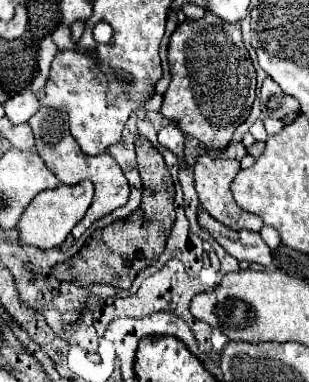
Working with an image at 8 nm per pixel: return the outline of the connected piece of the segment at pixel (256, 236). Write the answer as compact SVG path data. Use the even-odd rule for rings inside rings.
M198 207L196 215L198 215L198 225L200 225L204 231L208 231L208 233L210 233L232 257L236 257L238 261L260 263L260 265L264 265L264 267L270 267L270 265L272 265L272 251L270 251L270 247L262 241L260 233L228 229L228 227L224 227L224 225L216 223L216 219L212 219L204 207Z

